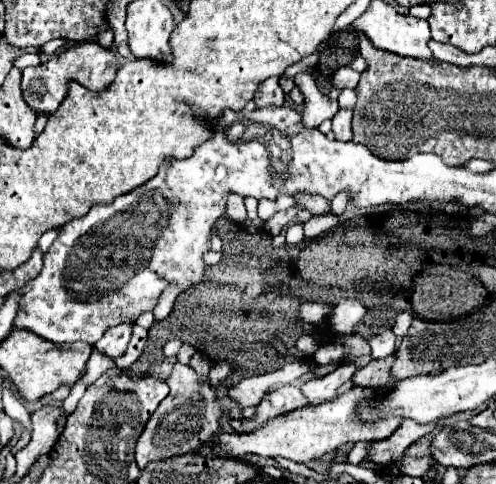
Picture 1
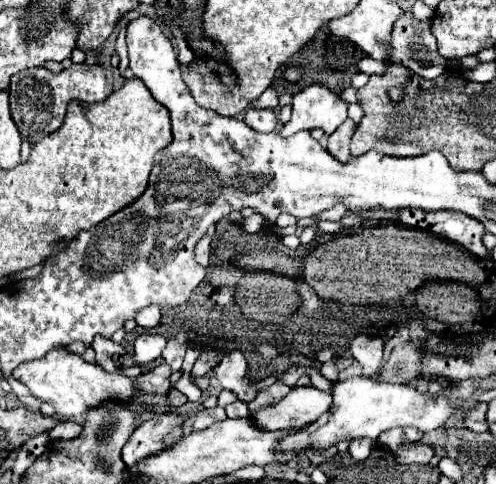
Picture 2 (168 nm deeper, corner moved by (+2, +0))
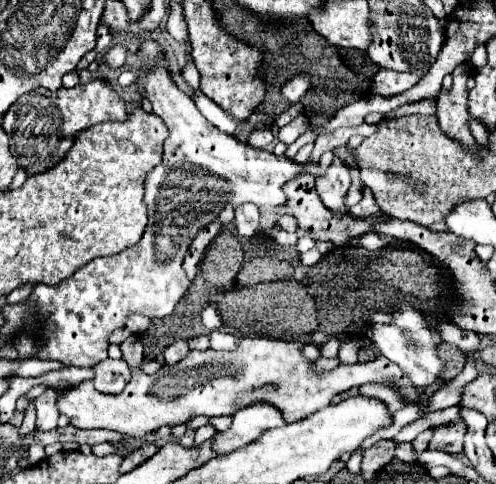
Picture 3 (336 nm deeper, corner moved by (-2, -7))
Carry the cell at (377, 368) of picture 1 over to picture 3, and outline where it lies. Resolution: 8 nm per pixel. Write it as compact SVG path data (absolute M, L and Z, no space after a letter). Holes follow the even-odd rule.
M442 342L437 353L439 356L444 356L444 360L448 360L448 364L452 364L452 368L448 368L448 376L444 376L444 380L450 380L464 370L464 352L458 346Z

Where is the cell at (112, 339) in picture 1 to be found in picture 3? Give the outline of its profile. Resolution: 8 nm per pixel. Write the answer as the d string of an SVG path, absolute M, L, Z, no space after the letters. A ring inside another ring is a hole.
M106 358L94 366L94 388L102 394L120 394L130 382L130 366L124 360Z

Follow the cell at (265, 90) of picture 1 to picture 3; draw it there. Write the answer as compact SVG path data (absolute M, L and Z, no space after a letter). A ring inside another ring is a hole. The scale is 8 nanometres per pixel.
M254 130L248 136L248 144L254 148L264 148L264 146L270 146L272 142L274 142L274 134L268 130Z

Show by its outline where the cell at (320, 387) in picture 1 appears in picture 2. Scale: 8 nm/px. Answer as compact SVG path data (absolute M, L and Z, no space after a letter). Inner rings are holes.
M292 387L290 393L274 407L266 407L250 417L264 429L302 427L314 423L332 407L332 393L316 387Z

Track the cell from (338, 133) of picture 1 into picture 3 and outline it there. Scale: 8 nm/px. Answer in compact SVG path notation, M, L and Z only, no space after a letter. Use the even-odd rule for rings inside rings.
M334 158L326 176L318 178L318 184L316 184L318 196L328 210L346 216L348 208L344 204L344 196L348 188L350 188L350 170L340 162L340 158Z

